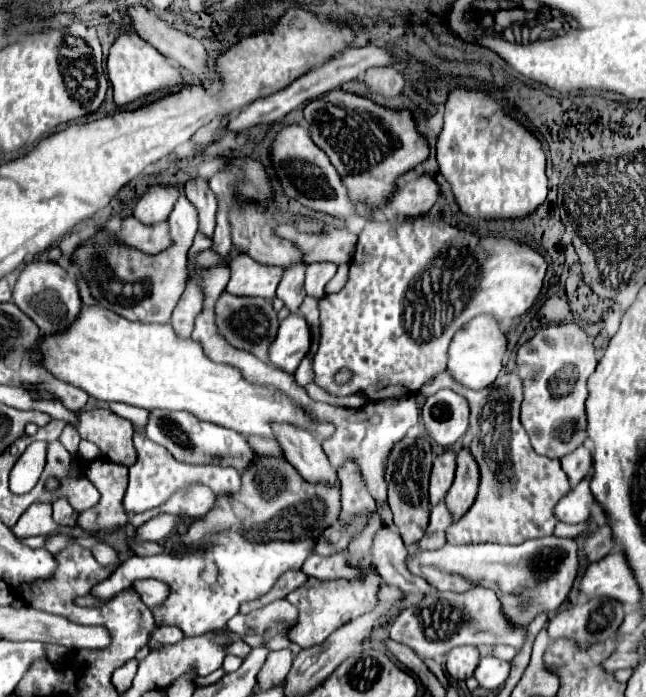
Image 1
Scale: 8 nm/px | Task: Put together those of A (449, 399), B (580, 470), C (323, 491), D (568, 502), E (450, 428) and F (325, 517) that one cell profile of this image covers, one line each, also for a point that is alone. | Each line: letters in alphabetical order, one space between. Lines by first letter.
A E
B
C F
D

